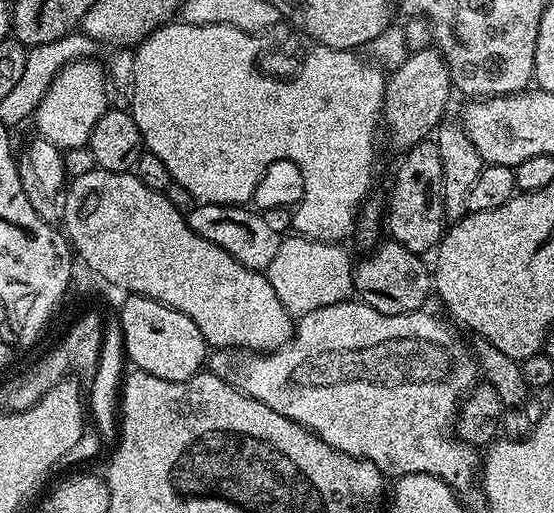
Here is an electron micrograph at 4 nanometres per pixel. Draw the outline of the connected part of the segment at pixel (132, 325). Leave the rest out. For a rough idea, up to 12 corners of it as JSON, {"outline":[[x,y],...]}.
{"outline":[[142,295],[119,307],[136,370],[187,381],[206,366],[191,317]]}

